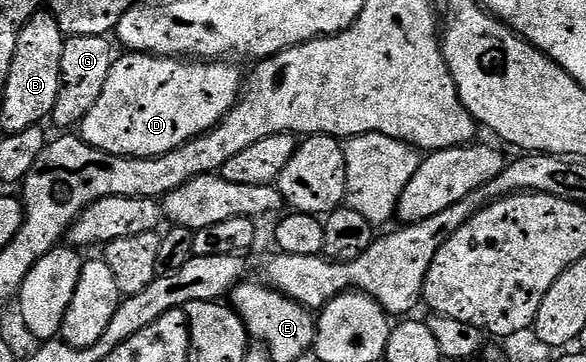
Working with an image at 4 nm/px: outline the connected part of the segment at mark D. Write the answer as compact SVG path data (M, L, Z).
M124 53L124 56L117 58L110 69L110 77L106 77L106 86L102 88L102 97L98 97L98 102L94 104L94 109L86 113L86 117L81 121L78 128L79 138L84 139L94 149L105 151L111 155L125 155L131 159L152 159L156 155L165 155L174 149L178 149L184 143L189 143L191 139L197 139L200 135L207 135L210 128L216 126L223 120L224 116L236 100L239 99L242 90L242 78L240 71L232 61L189 61L184 57L169 57L167 55L150 55L147 53Z

